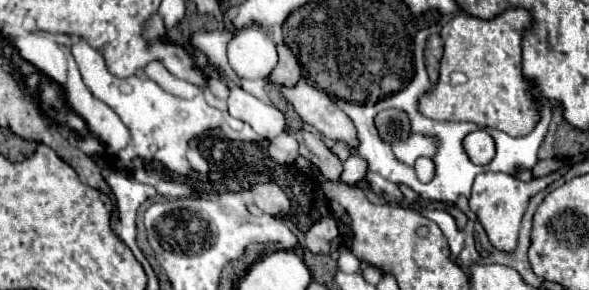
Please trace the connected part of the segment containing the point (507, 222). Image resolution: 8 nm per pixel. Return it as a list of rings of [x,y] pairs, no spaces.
[[[564,162],[557,171],[547,176],[536,178],[531,182],[521,182],[519,178],[515,178],[511,174],[503,174],[503,172],[485,172],[485,174],[479,174],[475,178],[469,206],[477,214],[477,218],[483,224],[483,228],[485,228],[491,244],[497,250],[511,252],[517,246],[517,232],[519,232],[519,224],[521,224],[521,218],[523,218],[523,212],[525,212],[525,208],[529,204],[529,198],[535,192],[543,190],[545,186],[565,175],[570,167],[570,162]]]

